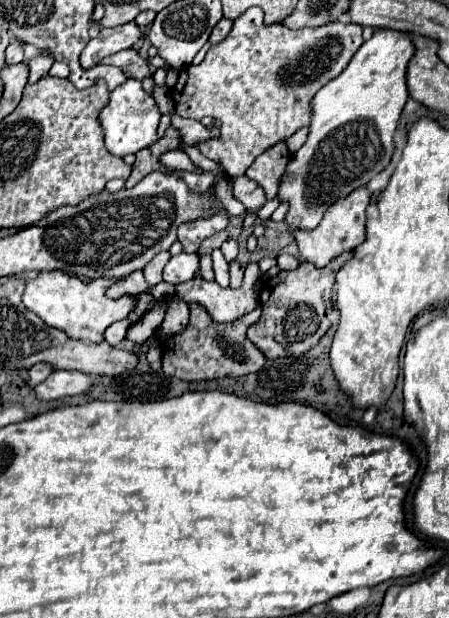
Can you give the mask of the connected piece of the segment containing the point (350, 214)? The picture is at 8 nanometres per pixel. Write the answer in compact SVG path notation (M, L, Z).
M367 187L355 189L355 193L349 193L347 197L335 201L335 205L331 205L331 209L327 209L323 221L315 229L291 231L299 245L299 253L301 253L303 261L313 263L315 267L323 267L323 265L331 263L331 259L339 257L339 253L353 251L357 245L361 245L365 239L365 209L369 207L369 203L371 203L369 189Z

